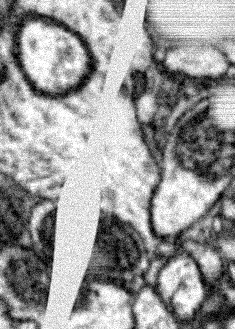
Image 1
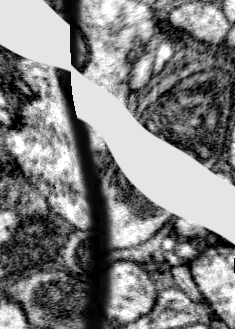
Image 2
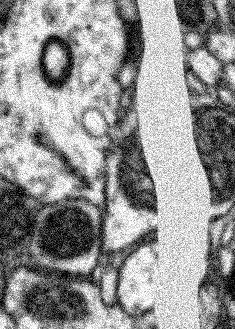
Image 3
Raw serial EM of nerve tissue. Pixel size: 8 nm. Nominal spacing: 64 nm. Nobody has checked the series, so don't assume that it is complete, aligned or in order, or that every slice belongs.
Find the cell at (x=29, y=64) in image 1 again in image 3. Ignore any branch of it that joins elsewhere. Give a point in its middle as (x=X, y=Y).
(x=55, y=61)

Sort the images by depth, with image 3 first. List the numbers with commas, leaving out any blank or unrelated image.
3, 2, 1

